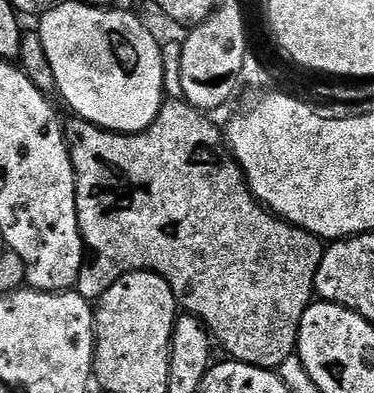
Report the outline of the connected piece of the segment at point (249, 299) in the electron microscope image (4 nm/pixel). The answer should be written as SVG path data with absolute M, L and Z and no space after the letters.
M167 100L157 112L157 120L149 128L136 134L119 134L115 130L103 130L94 126L83 118L75 116L66 123L67 147L71 150L71 159L75 169L75 199L77 200L77 216L79 217L79 230L83 234L83 245L89 251L83 267L75 281L74 289L81 297L88 300L102 298L123 274L132 274L138 270L150 270L152 274L161 276L173 288L175 301L183 306L188 315L198 318L213 335L214 341L219 342L228 350L230 357L237 362L244 362L250 366L259 366L262 370L278 371L282 362L289 360L299 345L299 325L301 316L307 311L313 301L315 289L315 273L319 261L323 259L324 243L308 230L302 230L292 222L287 222L271 213L258 198L251 192L247 184L247 177L243 169L235 161L231 153L224 131L219 130L210 122L208 115L202 110L195 110L187 101Z

